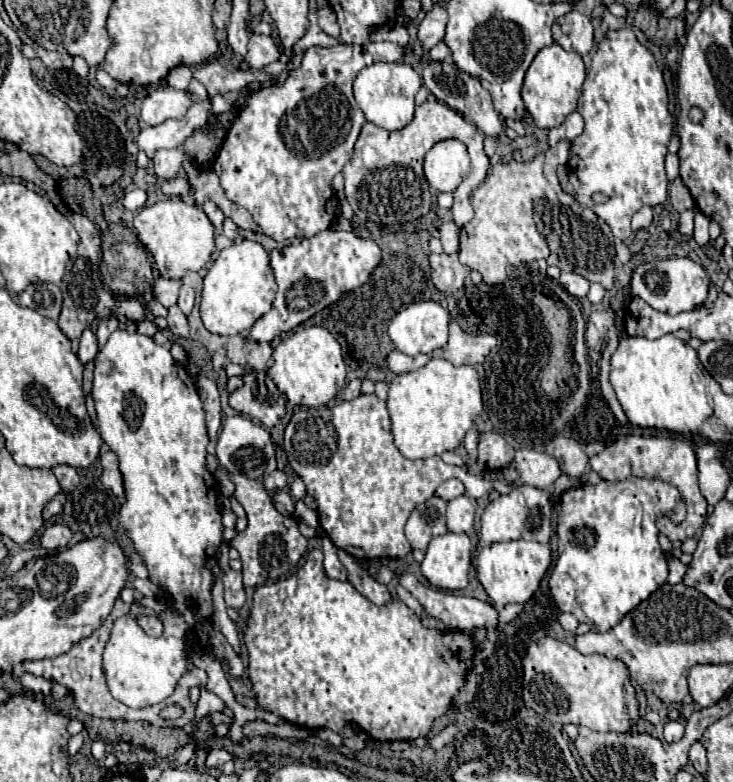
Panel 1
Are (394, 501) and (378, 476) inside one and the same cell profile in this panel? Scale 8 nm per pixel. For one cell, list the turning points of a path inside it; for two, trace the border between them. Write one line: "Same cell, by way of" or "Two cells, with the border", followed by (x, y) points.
Same cell, by way of (386, 487)

